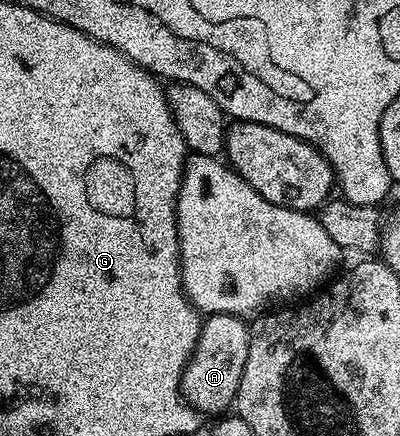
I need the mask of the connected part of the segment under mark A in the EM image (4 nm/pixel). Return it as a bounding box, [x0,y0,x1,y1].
[180,315,250,418]

